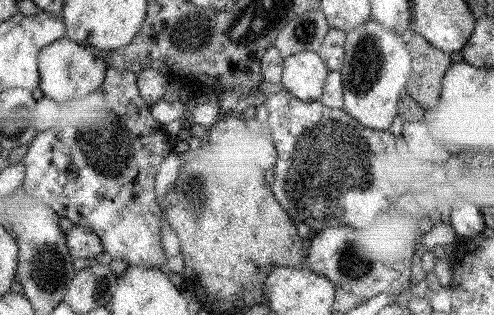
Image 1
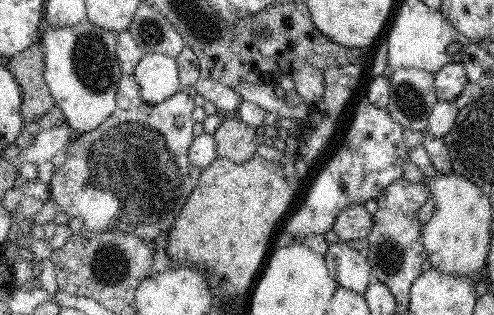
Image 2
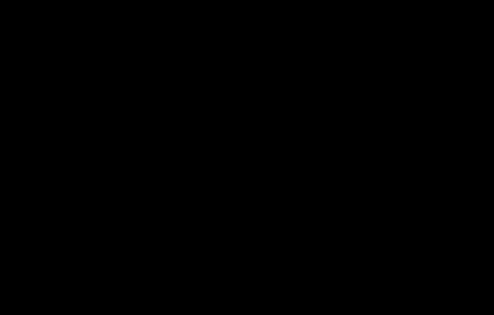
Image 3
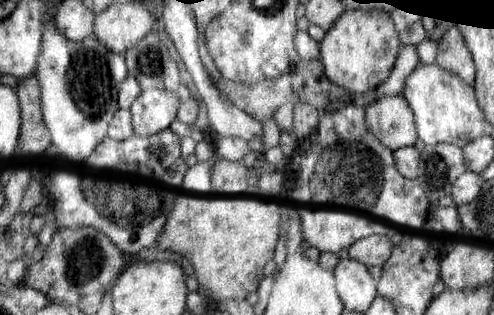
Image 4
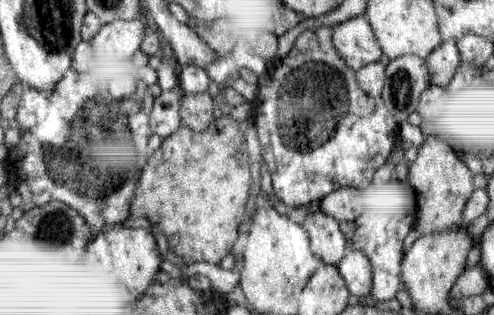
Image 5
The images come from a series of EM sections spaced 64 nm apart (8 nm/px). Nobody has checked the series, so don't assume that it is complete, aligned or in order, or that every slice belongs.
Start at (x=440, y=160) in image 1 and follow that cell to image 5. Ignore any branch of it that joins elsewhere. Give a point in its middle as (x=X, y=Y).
(x=33, y=109)

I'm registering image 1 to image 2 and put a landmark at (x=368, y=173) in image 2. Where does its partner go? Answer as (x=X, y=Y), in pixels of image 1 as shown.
(x=60, y=194)

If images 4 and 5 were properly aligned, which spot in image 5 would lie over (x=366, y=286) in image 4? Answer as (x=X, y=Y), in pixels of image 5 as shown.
(x=338, y=245)

